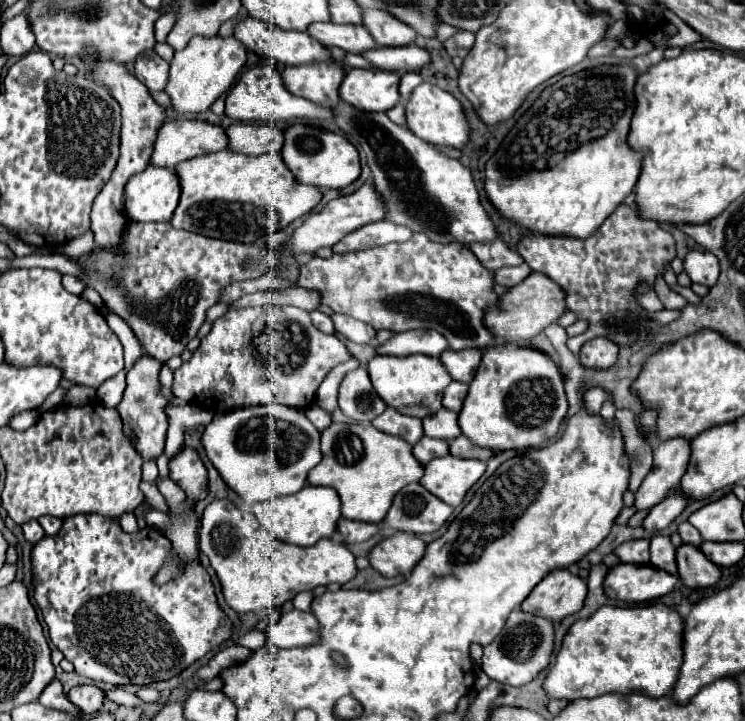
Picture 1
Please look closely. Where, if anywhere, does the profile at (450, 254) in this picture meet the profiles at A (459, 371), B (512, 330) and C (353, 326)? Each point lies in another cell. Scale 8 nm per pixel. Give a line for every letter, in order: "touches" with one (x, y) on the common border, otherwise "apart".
A: touches (465, 348)
B: touches (484, 318)
C: touches (357, 319)

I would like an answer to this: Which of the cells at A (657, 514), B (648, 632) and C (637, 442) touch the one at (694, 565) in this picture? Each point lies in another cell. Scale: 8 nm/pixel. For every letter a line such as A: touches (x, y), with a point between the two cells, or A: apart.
A: apart
B: apart
C: apart

